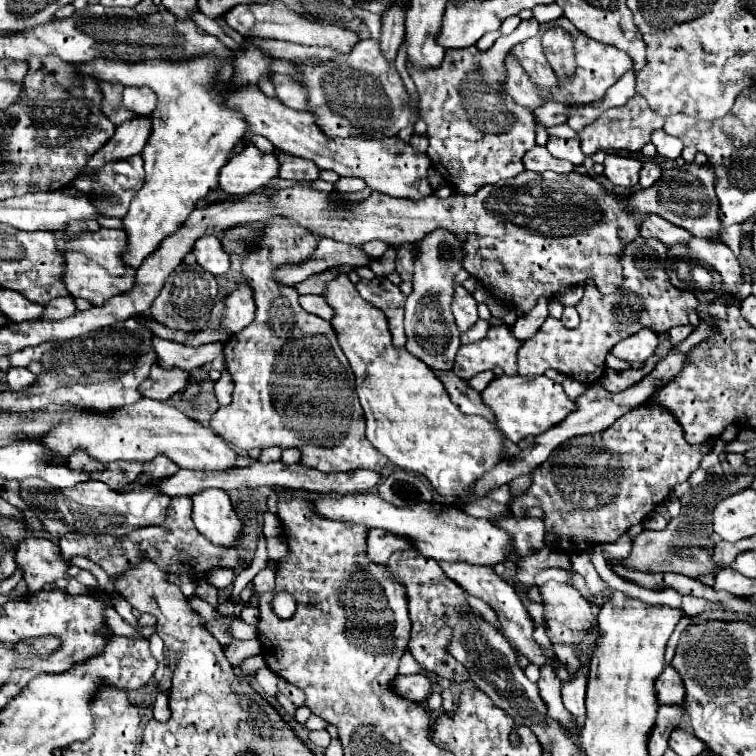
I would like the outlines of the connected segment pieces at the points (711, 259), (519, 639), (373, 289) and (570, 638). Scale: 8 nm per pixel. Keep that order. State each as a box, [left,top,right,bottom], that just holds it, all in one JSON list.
[[687,237,743,285],[439,563,571,681],[355,277,407,347],[539,581,595,647]]

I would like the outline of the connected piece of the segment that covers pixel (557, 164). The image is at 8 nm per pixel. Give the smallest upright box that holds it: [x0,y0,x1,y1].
[523,145,573,173]

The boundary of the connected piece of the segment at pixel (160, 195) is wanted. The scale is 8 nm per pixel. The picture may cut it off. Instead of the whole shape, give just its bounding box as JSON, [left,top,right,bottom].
[79,55,247,269]

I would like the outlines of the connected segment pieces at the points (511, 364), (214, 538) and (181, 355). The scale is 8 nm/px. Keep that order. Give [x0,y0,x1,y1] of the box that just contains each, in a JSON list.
[[453,325,521,379],[191,489,243,547],[151,337,223,373]]

